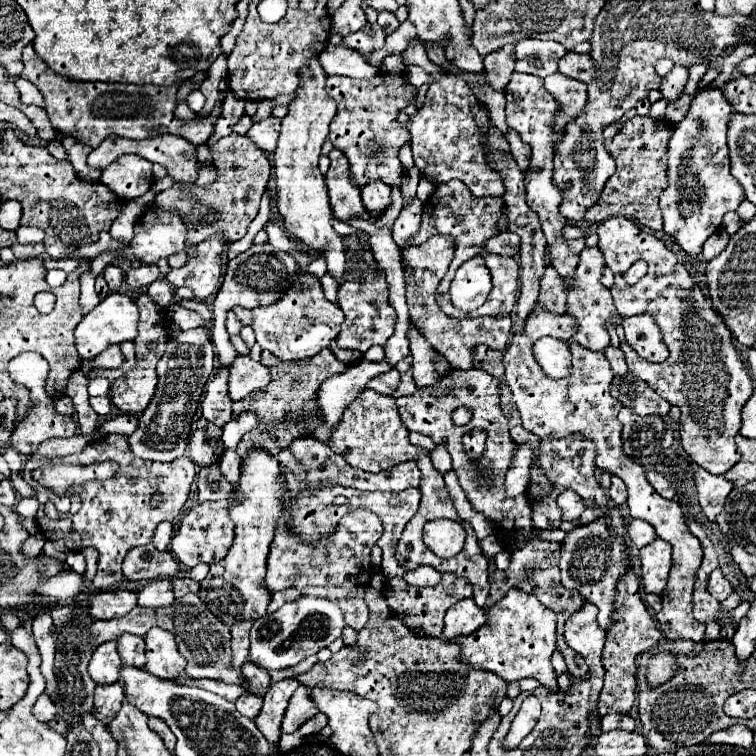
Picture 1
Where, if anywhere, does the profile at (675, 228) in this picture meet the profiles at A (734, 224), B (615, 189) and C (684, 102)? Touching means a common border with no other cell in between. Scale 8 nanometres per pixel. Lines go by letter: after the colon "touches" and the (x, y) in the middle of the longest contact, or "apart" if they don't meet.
A: touches (724, 216)
B: touches (666, 178)
C: touches (688, 110)

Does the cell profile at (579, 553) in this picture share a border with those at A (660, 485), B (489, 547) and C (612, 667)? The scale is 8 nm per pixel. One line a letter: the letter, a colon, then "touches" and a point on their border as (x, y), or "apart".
A: apart
B: apart
C: touches (614, 596)

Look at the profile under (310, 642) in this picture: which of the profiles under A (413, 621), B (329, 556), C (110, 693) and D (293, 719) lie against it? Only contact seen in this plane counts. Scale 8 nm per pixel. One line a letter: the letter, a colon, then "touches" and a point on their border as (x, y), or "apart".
A: apart
B: touches (328, 599)
C: apart
D: apart

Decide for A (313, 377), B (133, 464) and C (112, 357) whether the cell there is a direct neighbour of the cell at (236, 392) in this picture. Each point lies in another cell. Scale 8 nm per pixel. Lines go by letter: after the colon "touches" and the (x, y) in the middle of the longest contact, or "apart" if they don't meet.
A: touches (259, 389)
B: apart
C: apart

